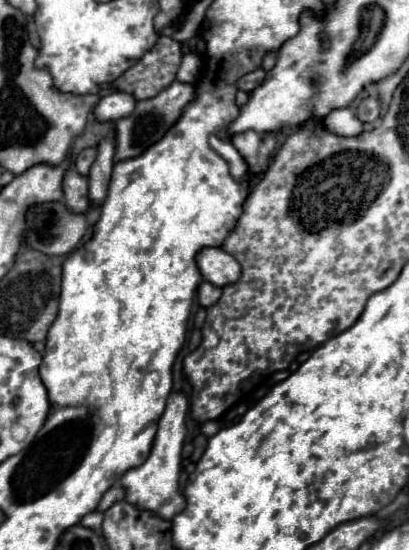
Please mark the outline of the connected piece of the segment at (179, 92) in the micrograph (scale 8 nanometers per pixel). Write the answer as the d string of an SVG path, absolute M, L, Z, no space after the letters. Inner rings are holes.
M175 80L171 86L167 86L165 90L161 90L157 96L153 98L145 98L137 102L137 108L133 110L133 114L119 118L117 124L117 162L119 160L129 160L129 158L137 158L141 156L149 146L153 146L155 142L159 142L165 132L175 126L183 114L183 110L197 98L197 88L195 84L185 84Z

